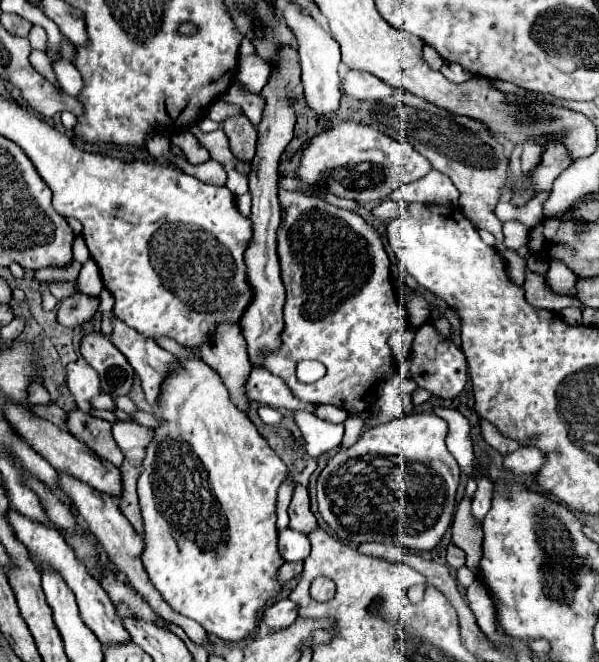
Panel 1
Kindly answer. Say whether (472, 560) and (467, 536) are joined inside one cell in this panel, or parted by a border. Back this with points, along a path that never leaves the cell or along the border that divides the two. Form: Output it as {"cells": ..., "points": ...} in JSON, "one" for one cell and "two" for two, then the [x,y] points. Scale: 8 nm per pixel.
{"cells":"one","points":[[471,548]]}

